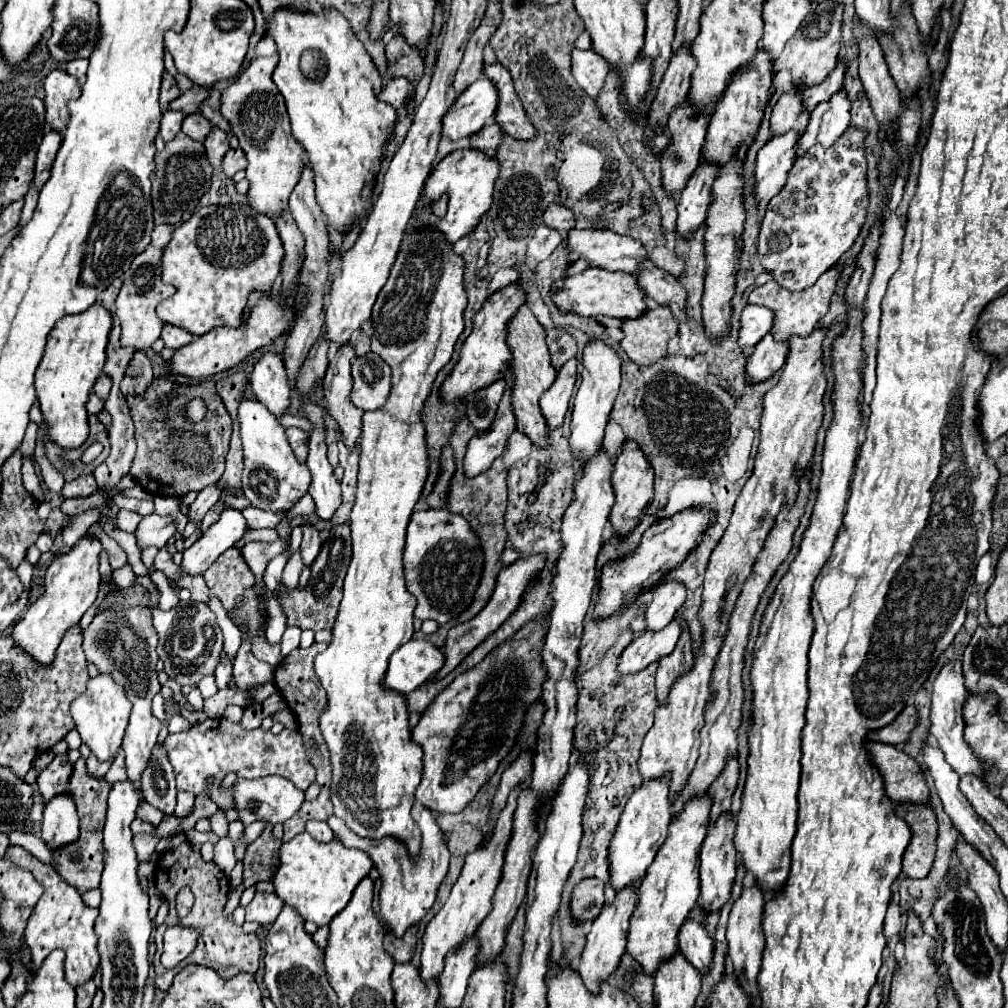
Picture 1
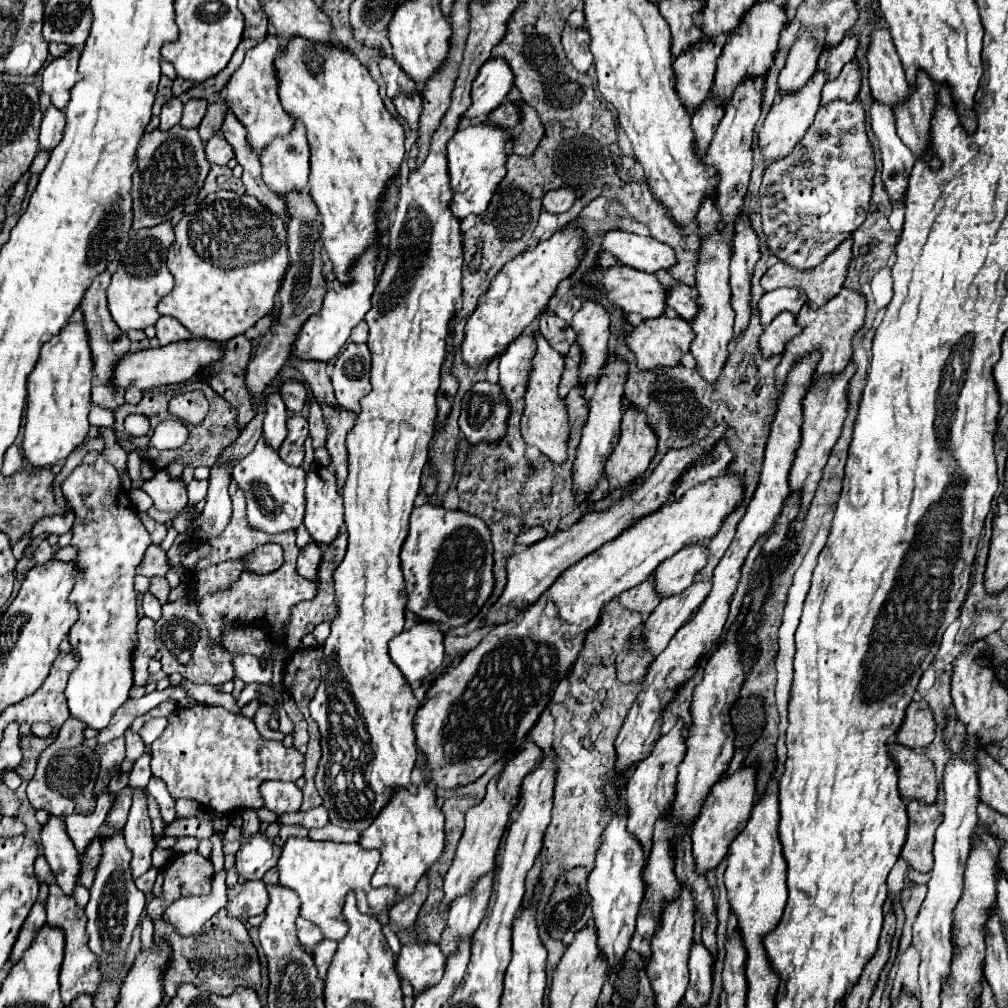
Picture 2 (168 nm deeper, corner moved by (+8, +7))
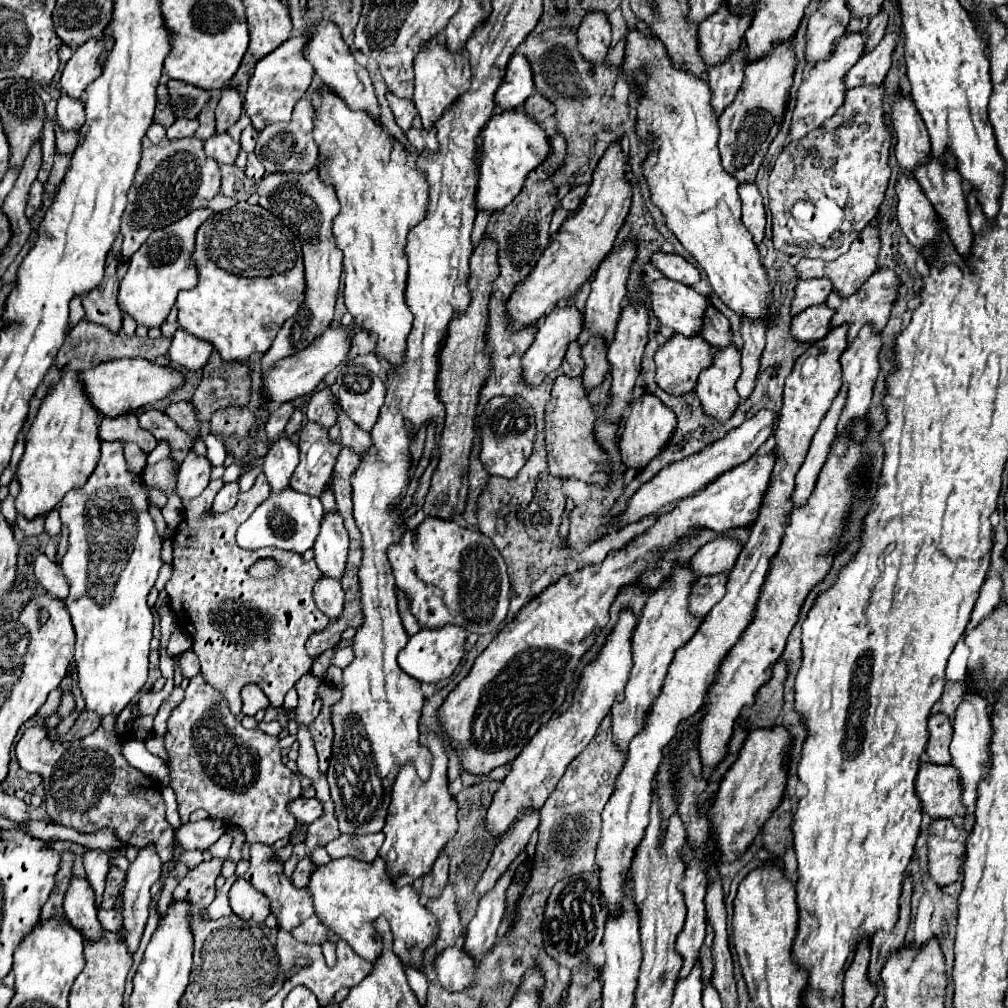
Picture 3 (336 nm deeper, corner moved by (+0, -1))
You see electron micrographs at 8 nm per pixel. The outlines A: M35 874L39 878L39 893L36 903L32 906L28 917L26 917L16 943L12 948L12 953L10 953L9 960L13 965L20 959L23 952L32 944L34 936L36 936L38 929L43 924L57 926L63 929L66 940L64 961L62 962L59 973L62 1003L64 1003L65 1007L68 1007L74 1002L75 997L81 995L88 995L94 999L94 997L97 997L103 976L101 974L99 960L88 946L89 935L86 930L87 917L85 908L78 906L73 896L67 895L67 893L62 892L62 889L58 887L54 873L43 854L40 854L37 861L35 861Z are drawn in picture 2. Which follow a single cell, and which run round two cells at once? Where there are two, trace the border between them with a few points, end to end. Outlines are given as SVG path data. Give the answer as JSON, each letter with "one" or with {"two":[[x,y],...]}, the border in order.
{"A":{"two":[[39,881],[45,881],[48,887],[44,904],[47,923]]}}

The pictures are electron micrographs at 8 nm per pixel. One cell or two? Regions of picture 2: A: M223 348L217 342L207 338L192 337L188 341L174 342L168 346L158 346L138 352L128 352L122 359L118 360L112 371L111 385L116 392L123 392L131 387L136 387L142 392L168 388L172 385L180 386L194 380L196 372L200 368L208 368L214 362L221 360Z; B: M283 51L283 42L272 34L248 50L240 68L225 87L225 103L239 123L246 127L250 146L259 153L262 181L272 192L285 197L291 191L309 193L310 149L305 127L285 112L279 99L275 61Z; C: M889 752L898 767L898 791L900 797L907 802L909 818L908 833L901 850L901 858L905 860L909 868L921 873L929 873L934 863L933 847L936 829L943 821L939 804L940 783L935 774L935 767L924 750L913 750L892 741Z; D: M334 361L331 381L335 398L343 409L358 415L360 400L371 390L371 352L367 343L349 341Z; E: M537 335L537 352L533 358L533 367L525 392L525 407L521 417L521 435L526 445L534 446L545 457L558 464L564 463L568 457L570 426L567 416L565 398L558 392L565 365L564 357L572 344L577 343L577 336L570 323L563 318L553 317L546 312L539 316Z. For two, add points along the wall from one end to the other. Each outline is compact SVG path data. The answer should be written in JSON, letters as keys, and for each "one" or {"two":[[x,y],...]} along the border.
{"A":"one","B":{"two":[[295,121],[285,135],[272,139],[258,152]]},"C":{"two":[[907,802],[911,799],[916,799],[923,803],[938,804]]},"D":"one","E":{"two":[[538,331],[551,345],[564,356]]}}

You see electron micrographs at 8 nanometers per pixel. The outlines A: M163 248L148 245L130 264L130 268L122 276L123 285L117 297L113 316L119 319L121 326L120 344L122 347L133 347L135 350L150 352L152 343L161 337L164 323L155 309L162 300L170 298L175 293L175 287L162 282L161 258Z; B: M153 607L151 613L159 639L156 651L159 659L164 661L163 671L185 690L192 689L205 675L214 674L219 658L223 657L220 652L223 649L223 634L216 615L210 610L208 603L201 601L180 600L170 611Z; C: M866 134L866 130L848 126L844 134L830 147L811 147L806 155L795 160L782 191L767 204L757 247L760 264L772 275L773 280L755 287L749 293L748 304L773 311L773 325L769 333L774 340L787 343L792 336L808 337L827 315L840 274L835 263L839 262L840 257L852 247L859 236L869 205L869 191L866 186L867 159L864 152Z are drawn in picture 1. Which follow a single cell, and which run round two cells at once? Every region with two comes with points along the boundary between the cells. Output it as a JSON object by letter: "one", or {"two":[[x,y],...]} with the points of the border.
{"A":"one","B":"one","C":{"two":[[834,268],[828,268],[807,288],[794,292],[785,289],[772,280]]}}

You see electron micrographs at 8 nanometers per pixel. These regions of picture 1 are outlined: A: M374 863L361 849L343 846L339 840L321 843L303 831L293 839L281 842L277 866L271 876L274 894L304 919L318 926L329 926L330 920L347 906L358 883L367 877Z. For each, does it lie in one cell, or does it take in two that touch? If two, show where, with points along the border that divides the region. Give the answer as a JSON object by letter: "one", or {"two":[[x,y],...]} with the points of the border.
{"A":"one"}

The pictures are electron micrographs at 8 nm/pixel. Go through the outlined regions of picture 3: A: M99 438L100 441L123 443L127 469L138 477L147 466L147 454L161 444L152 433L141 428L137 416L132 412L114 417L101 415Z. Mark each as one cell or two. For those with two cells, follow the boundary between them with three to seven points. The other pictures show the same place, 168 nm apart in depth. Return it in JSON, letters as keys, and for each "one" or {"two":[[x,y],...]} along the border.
{"A":{"two":[[122,442],[125,440],[133,441],[146,455]]}}

